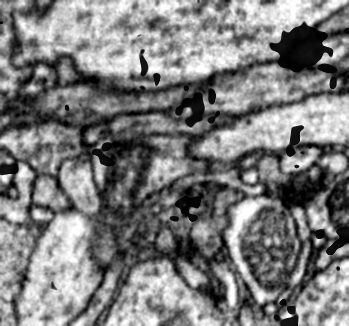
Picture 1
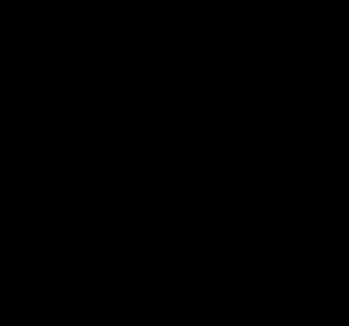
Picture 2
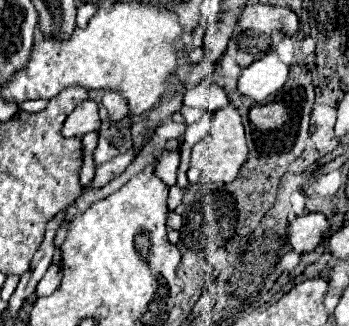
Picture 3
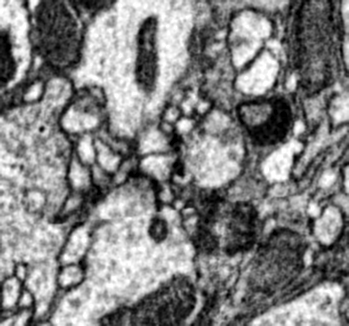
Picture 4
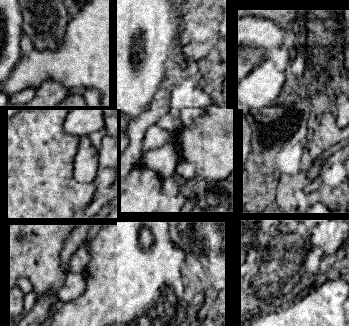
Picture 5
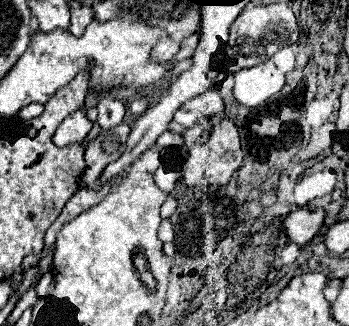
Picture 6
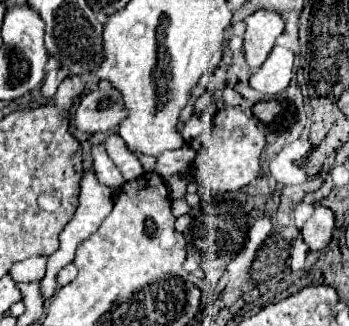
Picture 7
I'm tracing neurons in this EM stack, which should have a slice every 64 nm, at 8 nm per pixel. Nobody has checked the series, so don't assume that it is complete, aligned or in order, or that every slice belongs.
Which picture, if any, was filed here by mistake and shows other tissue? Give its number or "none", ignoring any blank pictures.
1

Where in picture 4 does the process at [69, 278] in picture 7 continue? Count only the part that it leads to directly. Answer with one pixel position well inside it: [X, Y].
[71, 276]

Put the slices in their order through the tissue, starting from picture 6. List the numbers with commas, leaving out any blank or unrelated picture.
6, 3, 5, 4, 7

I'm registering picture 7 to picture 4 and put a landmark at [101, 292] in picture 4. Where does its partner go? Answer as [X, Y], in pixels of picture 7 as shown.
[90, 293]

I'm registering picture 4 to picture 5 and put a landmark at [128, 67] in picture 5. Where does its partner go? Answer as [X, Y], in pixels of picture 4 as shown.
[134, 69]

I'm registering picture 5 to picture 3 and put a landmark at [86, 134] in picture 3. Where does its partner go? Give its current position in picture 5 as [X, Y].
[84, 135]

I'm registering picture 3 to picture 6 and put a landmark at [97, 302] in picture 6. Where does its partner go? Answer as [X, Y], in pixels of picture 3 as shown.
[100, 295]

